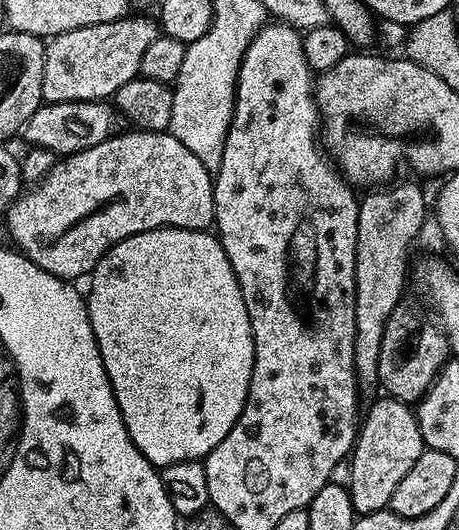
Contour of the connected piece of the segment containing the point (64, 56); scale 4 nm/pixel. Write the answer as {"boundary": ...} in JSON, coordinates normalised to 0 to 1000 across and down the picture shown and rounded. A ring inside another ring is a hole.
{"boundary":[[[281,30],[277,34],[259,34],[246,42],[224,42],[222,45],[205,45],[187,53],[161,53],[153,60],[135,60],[111,74],[96,89],[96,119],[92,121],[92,181],[98,194],[109,192],[216,192],[220,189],[242,187],[257,174],[257,166],[266,166],[266,158],[275,158],[275,151],[298,145],[305,140],[305,115],[318,98],[318,91],[327,91],[327,83],[336,83],[336,75],[344,68],[344,49],[338,40],[331,42],[322,34],[294,34]]]}

